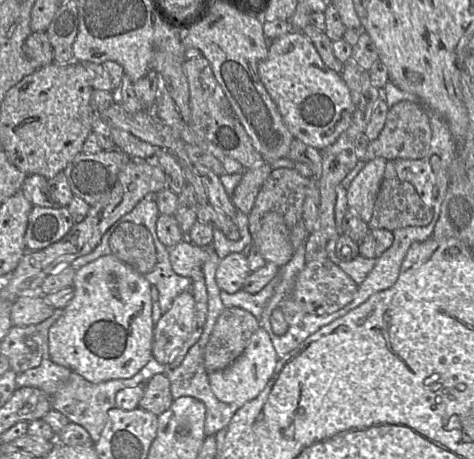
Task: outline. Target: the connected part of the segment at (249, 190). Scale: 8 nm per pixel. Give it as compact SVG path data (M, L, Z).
M269 163L258 164L245 169L239 184L230 196L238 211L245 214L251 211L255 198L271 171L272 167Z

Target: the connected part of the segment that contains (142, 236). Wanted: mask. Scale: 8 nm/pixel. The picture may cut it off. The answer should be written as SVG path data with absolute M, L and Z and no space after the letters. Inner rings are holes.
M123 222L109 239L111 254L142 275L156 264L156 248L151 233L143 225Z

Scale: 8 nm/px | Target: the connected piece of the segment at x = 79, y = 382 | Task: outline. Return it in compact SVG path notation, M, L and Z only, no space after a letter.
M54 309L54 313L49 318L36 325L43 339L42 361L39 366L18 373L16 384L17 387L35 387L47 393L50 396L52 409L65 415L69 422L84 427L89 433L93 443L96 443L107 422L108 411L116 407L115 398L117 392L123 388L145 385L155 374L165 373L167 375L169 365L161 364L154 358L151 358L143 368L130 378L92 383L71 369L56 364L49 357L47 343L48 332L52 324L62 313L63 309Z

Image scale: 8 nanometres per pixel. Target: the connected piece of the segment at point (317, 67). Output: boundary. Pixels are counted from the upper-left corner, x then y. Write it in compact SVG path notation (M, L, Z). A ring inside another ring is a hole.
M290 30L270 41L265 59L257 65L257 74L267 93L276 104L285 126L295 139L322 150L333 144L350 125L354 106L350 90L341 75L328 68L313 43L301 32Z

